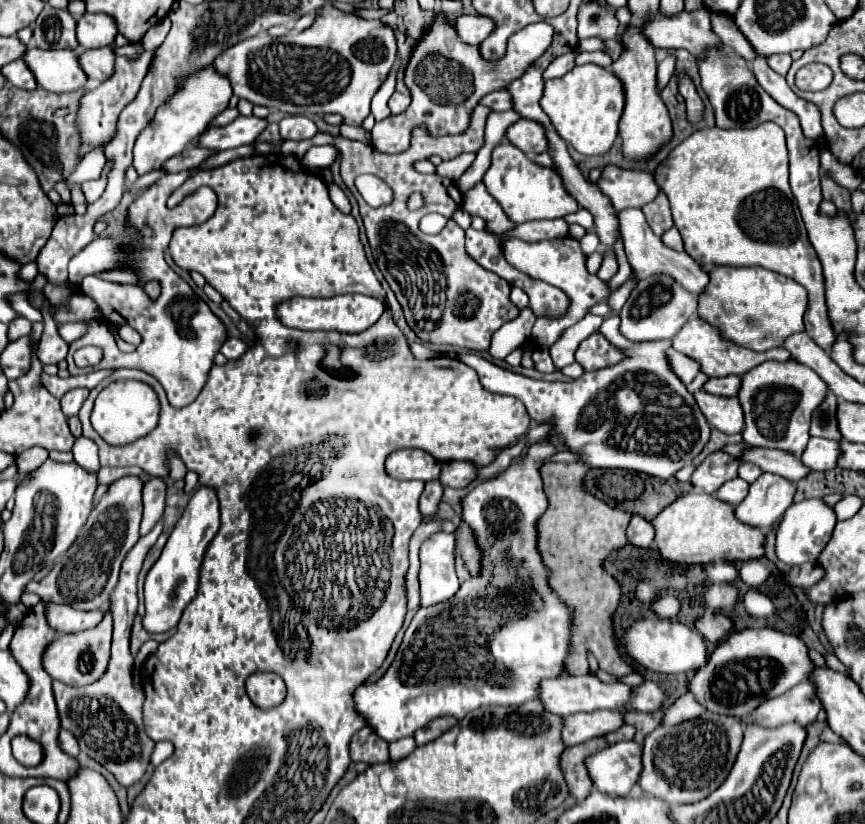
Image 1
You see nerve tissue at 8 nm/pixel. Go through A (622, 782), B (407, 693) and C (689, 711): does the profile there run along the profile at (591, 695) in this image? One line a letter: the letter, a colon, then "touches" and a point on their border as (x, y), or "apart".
A: apart
B: touches (545, 679)
C: apart

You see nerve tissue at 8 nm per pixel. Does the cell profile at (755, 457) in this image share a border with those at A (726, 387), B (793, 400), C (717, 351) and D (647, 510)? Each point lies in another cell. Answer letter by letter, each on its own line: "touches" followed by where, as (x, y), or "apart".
A: apart
B: touches (775, 449)
C: apart
D: apart

